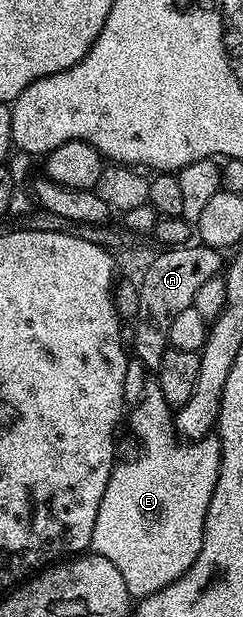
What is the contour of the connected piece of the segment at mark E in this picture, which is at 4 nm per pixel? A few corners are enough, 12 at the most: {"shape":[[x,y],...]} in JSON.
{"shape":[[149,383],[114,464],[92,552],[130,598],[195,563],[221,466],[182,443]]}

